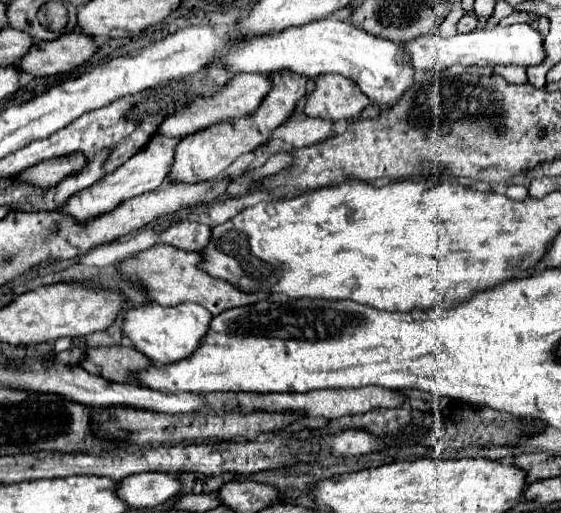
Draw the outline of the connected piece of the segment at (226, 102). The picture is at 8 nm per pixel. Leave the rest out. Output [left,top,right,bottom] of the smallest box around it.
[156,74,272,138]

